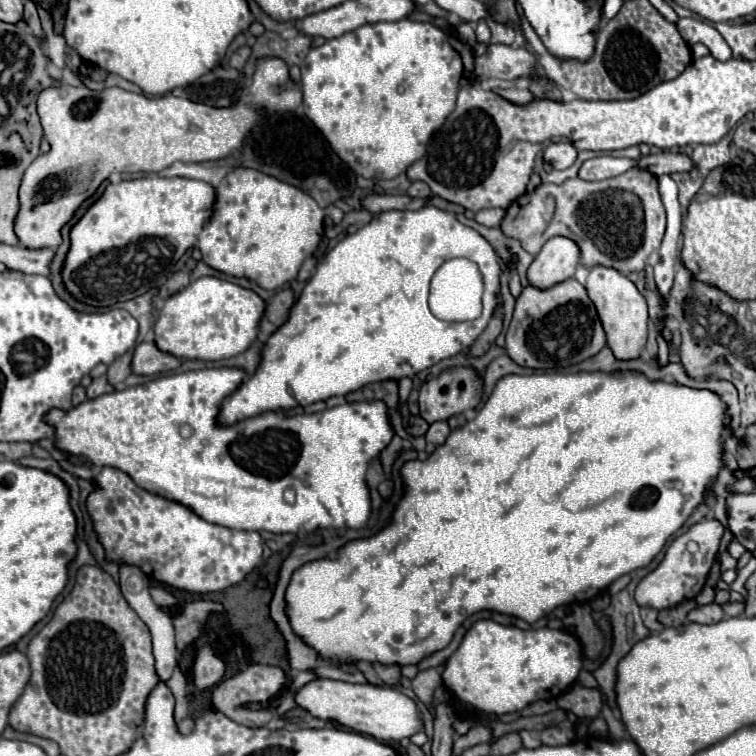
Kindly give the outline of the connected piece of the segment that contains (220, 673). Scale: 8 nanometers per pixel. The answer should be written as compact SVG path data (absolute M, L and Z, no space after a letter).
M203 645L197 655L191 670L193 681L199 690L217 689L217 685L225 679L226 664L222 661L211 645Z

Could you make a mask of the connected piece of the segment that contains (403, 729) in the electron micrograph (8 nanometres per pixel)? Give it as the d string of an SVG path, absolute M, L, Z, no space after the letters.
M315 679L309 685L305 685L297 693L299 707L307 709L313 717L319 719L333 719L341 725L371 735L379 741L401 741L405 737L411 737L425 729L423 719L419 715L417 703L393 687L375 687L375 685L355 685L345 681L333 681L333 679Z

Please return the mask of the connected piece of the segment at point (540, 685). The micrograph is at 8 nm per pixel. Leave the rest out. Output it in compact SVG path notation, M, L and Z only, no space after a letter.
M481 619L467 631L459 649L449 657L443 669L443 683L449 691L455 693L457 697L455 707L459 713L467 713L469 707L471 711L483 711L483 713L495 713L495 715L515 713L527 707L529 703L533 703L535 699L555 699L569 685L573 685L573 681L577 679L583 667L581 651L583 647L579 639L567 631L549 629L549 627L523 631L519 627L507 627L491 619Z

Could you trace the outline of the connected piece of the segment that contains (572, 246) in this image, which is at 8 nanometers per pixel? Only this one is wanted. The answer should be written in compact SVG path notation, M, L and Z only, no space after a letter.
M551 237L527 271L529 283L547 289L573 277L579 265L579 255L579 245L569 237Z

